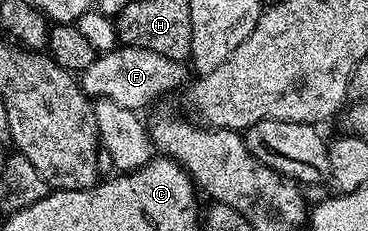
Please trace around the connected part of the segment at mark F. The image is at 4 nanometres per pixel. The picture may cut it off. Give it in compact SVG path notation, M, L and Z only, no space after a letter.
M118 45L114 50L98 53L91 68L80 71L79 85L90 99L114 101L123 109L141 112L144 106L151 105L160 94L176 86L184 87L190 81L189 74L190 67L184 61L168 58L147 48Z

